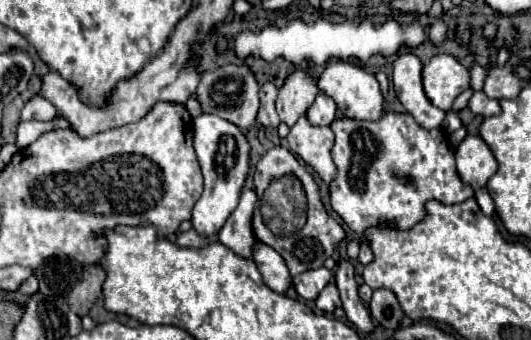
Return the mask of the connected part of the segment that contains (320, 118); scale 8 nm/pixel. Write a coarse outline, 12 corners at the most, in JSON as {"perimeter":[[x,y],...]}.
{"perimeter":[[318,92],[308,108],[308,120],[328,126],[336,116],[336,102]]}

